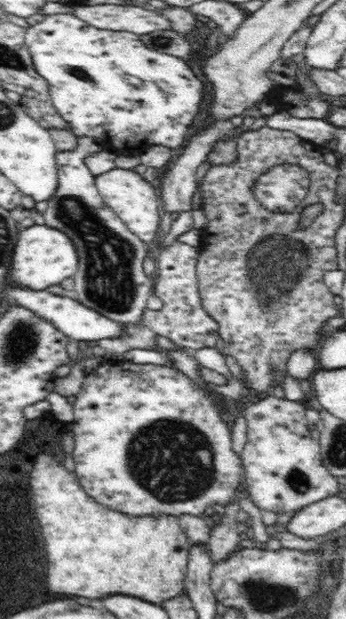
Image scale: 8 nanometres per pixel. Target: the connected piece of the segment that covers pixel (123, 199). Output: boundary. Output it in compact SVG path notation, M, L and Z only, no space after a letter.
M115 167L107 173L97 175L95 183L104 203L119 216L128 231L134 233L139 240L143 241L143 244L148 244L154 237L157 237L157 233L160 232L159 210L161 199L157 188L155 188L156 183L144 180L137 170L121 167Z

